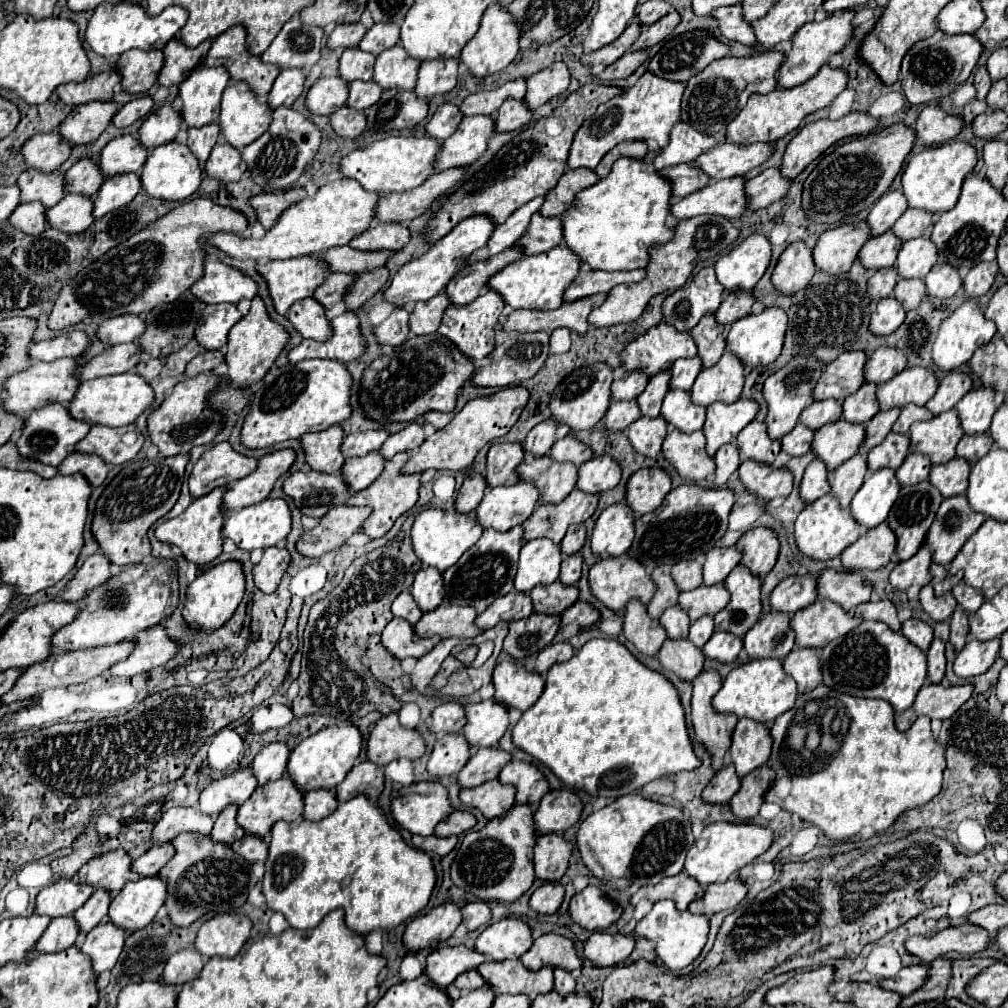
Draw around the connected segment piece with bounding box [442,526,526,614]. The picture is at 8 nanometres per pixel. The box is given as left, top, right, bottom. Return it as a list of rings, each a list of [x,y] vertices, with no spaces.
[[[516,526],[508,532],[498,532],[490,528],[484,530],[482,538],[470,550],[466,550],[466,554],[462,554],[462,558],[454,566],[450,566],[442,574],[446,598],[458,606],[474,606],[478,614],[484,612],[500,594],[504,596],[514,588],[518,556],[524,544],[526,540],[522,526]]]

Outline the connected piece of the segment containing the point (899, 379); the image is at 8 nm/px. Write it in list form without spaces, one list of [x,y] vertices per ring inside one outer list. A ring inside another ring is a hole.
[[[906,368],[892,380],[878,386],[880,410],[890,410],[896,406],[918,404],[924,406],[936,392],[938,380],[930,368]]]

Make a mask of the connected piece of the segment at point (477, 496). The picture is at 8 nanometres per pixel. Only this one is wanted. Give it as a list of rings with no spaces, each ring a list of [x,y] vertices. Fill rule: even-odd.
[[[470,474],[470,476],[464,480],[464,484],[462,484],[460,492],[458,492],[456,508],[462,510],[464,514],[476,510],[476,506],[480,504],[480,500],[482,500],[482,496],[484,496],[486,486],[488,486],[488,484],[486,484],[484,474]]]

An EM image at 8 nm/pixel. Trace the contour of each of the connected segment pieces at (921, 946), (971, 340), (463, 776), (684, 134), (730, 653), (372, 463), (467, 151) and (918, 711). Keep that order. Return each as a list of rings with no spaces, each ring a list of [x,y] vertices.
[[[966,922],[960,926],[944,928],[932,936],[910,936],[904,942],[904,948],[908,954],[932,962],[936,958],[944,958],[950,954],[972,956],[988,948],[988,942],[990,942],[990,934]]]
[[[966,300],[962,306],[958,306],[942,324],[940,324],[940,332],[936,336],[934,342],[934,350],[932,350],[932,358],[936,362],[936,366],[940,370],[954,370],[960,368],[962,364],[966,364],[974,350],[986,342],[990,342],[990,338],[996,334],[996,324],[988,318],[984,318],[984,312],[980,310],[980,306],[974,300]]]
[[[480,748],[458,774],[462,788],[474,788],[488,780],[498,778],[500,770],[512,760],[512,754],[500,748]]]
[[[678,122],[678,126],[674,126],[670,132],[668,146],[664,150],[660,150],[658,156],[654,158],[654,168],[662,170],[662,168],[676,166],[682,162],[692,162],[702,152],[714,148],[714,144],[716,144],[716,140],[712,136],[698,134],[686,122]]]
[[[714,632],[702,650],[704,650],[704,656],[708,658],[714,658],[720,662],[734,662],[742,646],[744,642],[740,636],[734,636],[730,632]]]
[[[368,454],[366,458],[348,458],[342,466],[342,478],[346,482],[346,486],[350,488],[350,492],[360,492],[364,488],[368,488],[380,474],[382,470],[382,456],[376,454]]]
[[[490,116],[462,118],[458,130],[440,144],[440,150],[434,160],[434,172],[470,166],[484,154],[486,142],[492,134],[494,118]]]
[[[924,684],[916,696],[914,706],[896,716],[896,728],[902,732],[908,730],[912,722],[922,714],[946,720],[972,696],[972,690],[972,684],[956,684],[948,688],[944,688],[942,684]]]

